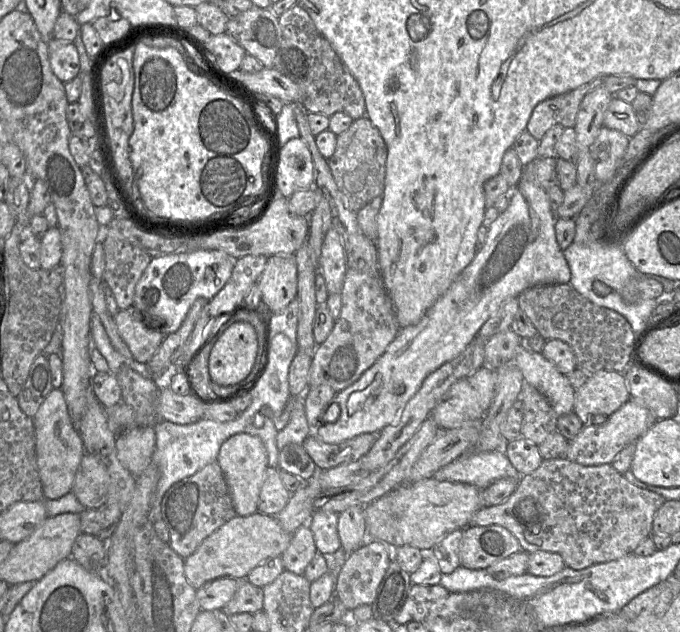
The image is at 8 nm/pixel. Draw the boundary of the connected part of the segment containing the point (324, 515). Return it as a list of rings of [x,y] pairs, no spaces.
[[[314,511],[311,519],[307,522],[318,552],[322,555],[331,555],[341,548],[338,535],[338,514],[331,511]]]

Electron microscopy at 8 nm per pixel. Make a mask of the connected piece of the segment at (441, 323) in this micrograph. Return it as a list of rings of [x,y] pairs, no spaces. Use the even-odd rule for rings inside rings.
[[[521,179],[516,186],[510,186],[509,205],[488,228],[486,241],[482,248],[478,249],[472,262],[463,269],[445,294],[426,311],[418,323],[400,329],[376,362],[356,382],[336,393],[327,403],[331,405],[328,418],[318,423],[312,434],[325,443],[338,444],[360,434],[380,433],[396,420],[407,402],[419,390],[424,379],[441,365],[461,354],[485,322],[506,301],[518,298],[523,291],[533,286],[569,283],[570,268],[555,235],[557,218],[551,209],[546,190]]]

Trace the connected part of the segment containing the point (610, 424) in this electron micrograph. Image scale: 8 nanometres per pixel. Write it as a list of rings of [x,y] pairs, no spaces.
[[[630,398],[621,408],[600,425],[585,425],[572,440],[568,441],[566,458],[583,466],[611,464],[627,445],[637,442],[657,421],[654,414],[642,402]]]

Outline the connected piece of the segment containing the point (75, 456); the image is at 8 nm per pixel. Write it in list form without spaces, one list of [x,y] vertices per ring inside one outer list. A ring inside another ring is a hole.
[[[53,388],[32,417],[35,429],[36,464],[45,499],[59,499],[72,490],[76,471],[84,455],[82,438],[76,429],[61,388]]]

